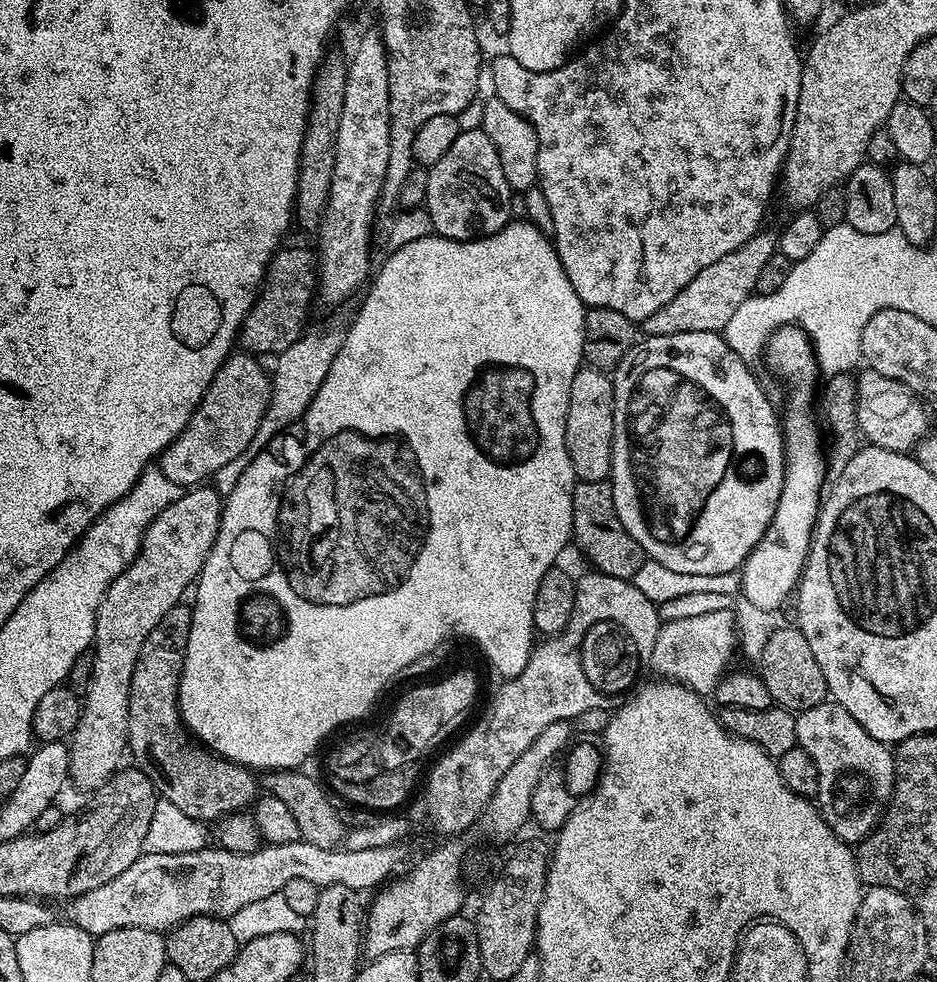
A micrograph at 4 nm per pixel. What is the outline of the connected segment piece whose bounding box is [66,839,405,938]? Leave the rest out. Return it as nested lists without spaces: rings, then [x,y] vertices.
[[[298,839],[285,844],[268,844],[259,847],[252,853],[232,853],[219,846],[207,846],[192,853],[156,854],[145,852],[134,862],[134,866],[122,870],[118,878],[110,878],[95,890],[86,890],[86,894],[74,896],[67,901],[67,919],[86,930],[91,936],[98,937],[110,930],[123,928],[141,928],[154,930],[161,934],[176,928],[195,916],[218,916],[231,918],[242,906],[250,906],[250,902],[258,902],[261,898],[270,898],[270,894],[283,892],[286,882],[293,878],[302,878],[305,882],[314,882],[320,889],[326,886],[350,886],[361,890],[376,890],[393,875],[392,871],[400,864],[404,856],[403,843],[382,846],[374,850],[354,850],[349,852],[343,847],[323,848],[310,842]]]

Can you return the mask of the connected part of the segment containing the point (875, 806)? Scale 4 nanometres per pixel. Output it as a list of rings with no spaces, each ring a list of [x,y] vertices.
[[[825,702],[796,716],[796,742],[810,758],[814,758],[814,766],[818,766],[818,790],[814,803],[820,810],[820,817],[834,830],[834,834],[844,844],[855,846],[865,840],[880,823],[884,809],[892,800],[892,791],[896,785],[896,759],[891,747],[879,744],[862,726],[835,702]]]

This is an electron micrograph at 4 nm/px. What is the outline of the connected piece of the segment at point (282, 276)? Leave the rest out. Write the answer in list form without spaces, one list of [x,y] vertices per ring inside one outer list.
[[[281,247],[268,264],[264,282],[260,285],[256,301],[246,314],[240,327],[238,344],[245,353],[272,352],[290,350],[294,342],[305,335],[304,323],[308,320],[308,311],[312,308],[312,299],[318,296],[316,283],[316,258],[311,251],[304,248]]]

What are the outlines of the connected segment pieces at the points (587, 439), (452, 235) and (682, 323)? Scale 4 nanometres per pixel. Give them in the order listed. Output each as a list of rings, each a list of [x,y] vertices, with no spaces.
[[[582,366],[570,382],[570,402],[564,427],[566,450],[570,454],[577,481],[598,482],[612,475],[612,439],[614,438],[614,390],[607,371]]]
[[[479,126],[465,127],[438,162],[427,169],[424,199],[433,233],[446,240],[479,240],[502,230],[513,219],[514,193],[502,175],[494,142]]]
[[[775,231],[755,232],[749,240],[742,242],[742,246],[738,246],[738,250],[726,254],[726,258],[718,258],[718,262],[713,262],[711,266],[706,266],[706,270],[686,282],[686,286],[682,286],[682,290],[678,290],[678,294],[674,294],[674,298],[666,302],[666,306],[654,310],[650,318],[642,321],[643,335],[650,337],[691,332],[723,333],[726,322],[730,322],[738,306],[742,306],[742,302],[754,295],[758,274],[762,274],[766,262],[770,262],[770,258],[777,255],[777,252],[778,236]]]

